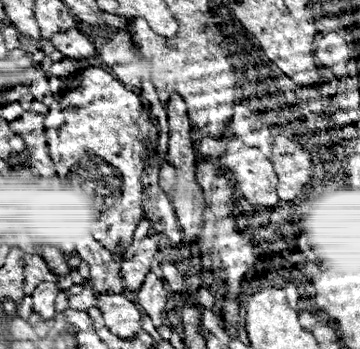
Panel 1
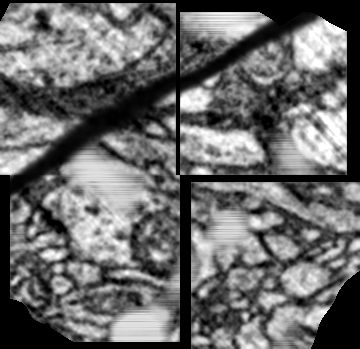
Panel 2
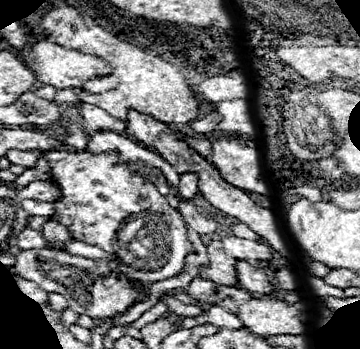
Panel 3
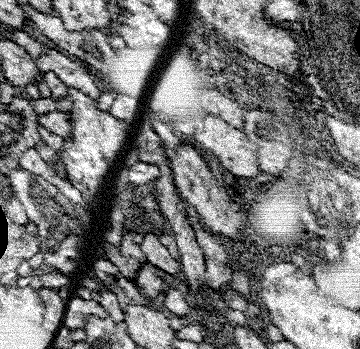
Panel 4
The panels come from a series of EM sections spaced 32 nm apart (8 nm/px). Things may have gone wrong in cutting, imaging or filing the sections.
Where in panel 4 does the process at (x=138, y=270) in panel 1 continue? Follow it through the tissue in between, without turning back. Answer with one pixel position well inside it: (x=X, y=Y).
(x=126, y=260)

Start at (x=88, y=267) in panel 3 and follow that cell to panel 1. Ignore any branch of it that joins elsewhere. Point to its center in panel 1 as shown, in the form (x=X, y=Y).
(x=6, y=154)

